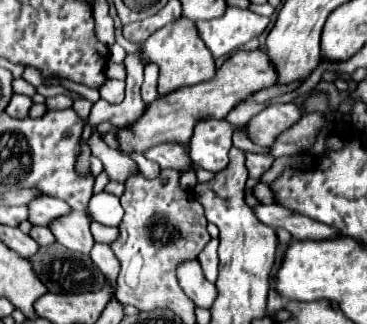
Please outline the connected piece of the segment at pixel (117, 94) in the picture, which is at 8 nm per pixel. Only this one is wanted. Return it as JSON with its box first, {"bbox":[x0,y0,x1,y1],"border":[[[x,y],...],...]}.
{"bbox":[101,79,125,103],"border":[[[109,79],[101,89],[101,99],[105,99],[107,103],[121,103],[123,101],[123,91],[125,91],[125,81],[115,81],[115,79]]]}

